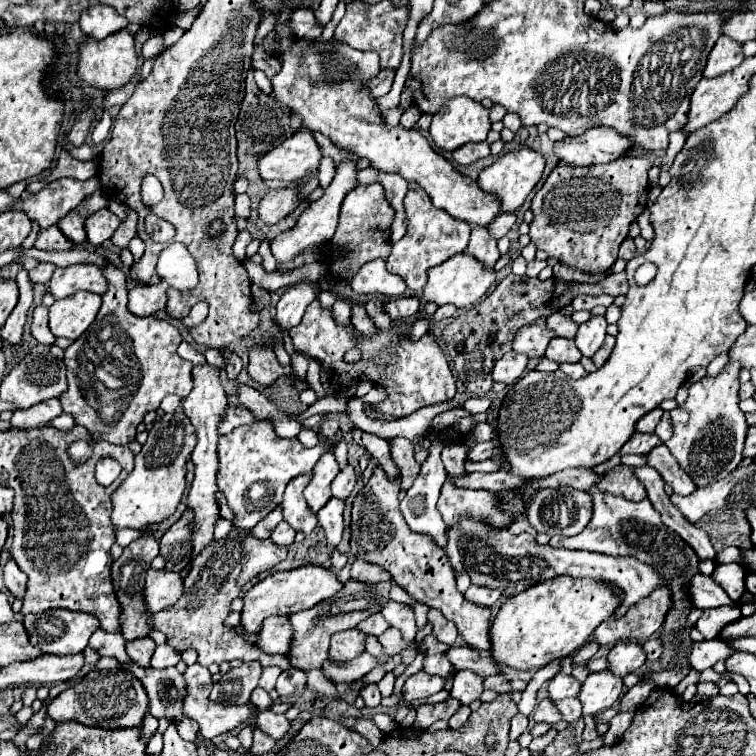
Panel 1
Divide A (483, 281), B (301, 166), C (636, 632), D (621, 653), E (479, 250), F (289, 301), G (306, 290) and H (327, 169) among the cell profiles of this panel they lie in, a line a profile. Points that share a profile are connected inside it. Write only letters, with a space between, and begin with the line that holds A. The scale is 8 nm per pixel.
A
B
C
D
E
F G
H

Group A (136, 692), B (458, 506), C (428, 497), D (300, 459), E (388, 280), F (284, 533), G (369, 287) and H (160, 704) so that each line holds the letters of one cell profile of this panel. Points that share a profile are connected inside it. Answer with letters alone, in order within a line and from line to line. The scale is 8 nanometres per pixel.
A
B
C
D
E G
F
H

